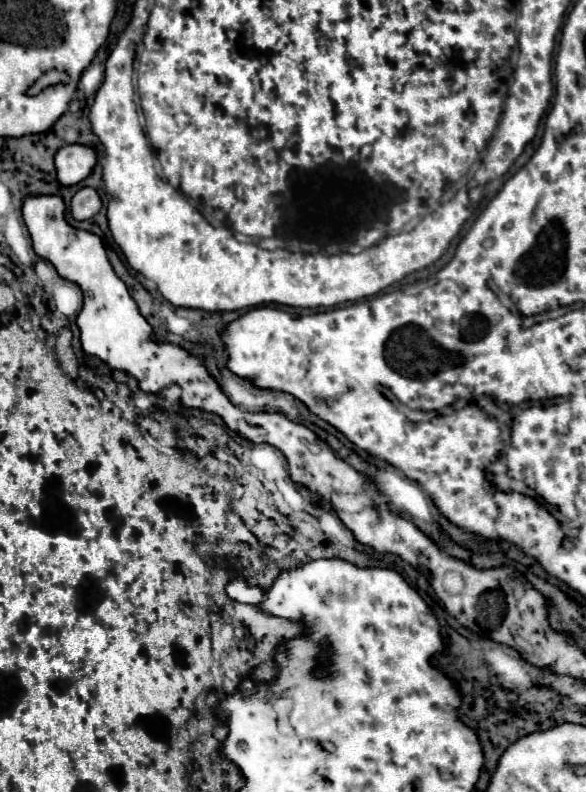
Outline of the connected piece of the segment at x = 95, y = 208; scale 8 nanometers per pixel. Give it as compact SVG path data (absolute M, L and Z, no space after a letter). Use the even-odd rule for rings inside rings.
M92 187L80 189L70 201L70 213L76 221L92 219L100 211L100 207L102 207L102 199L96 193L96 189L92 189Z

